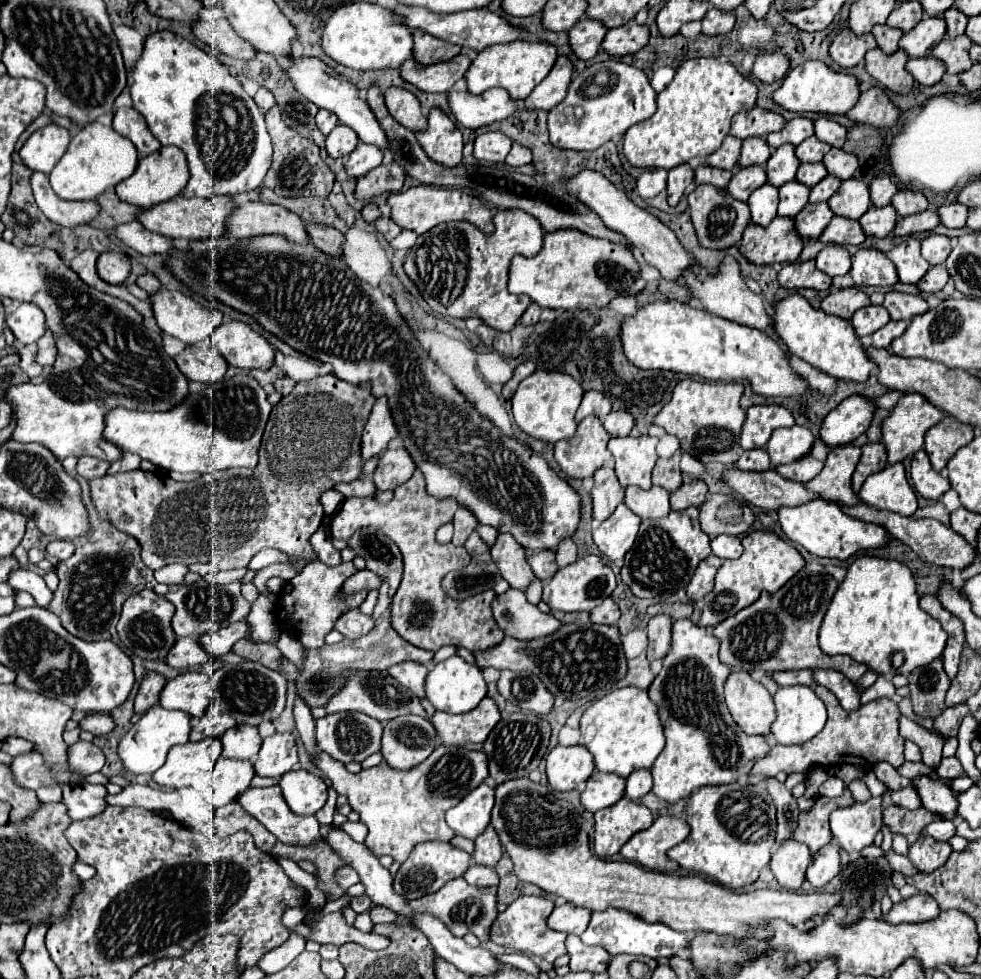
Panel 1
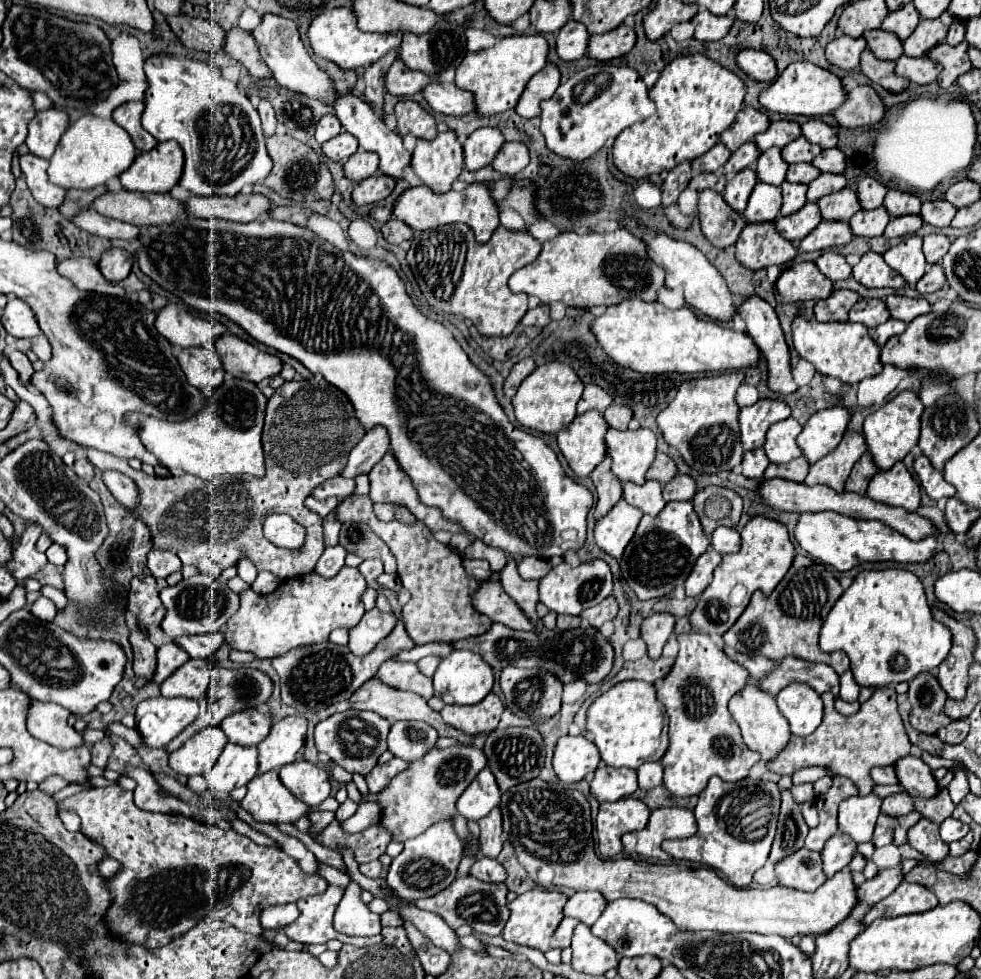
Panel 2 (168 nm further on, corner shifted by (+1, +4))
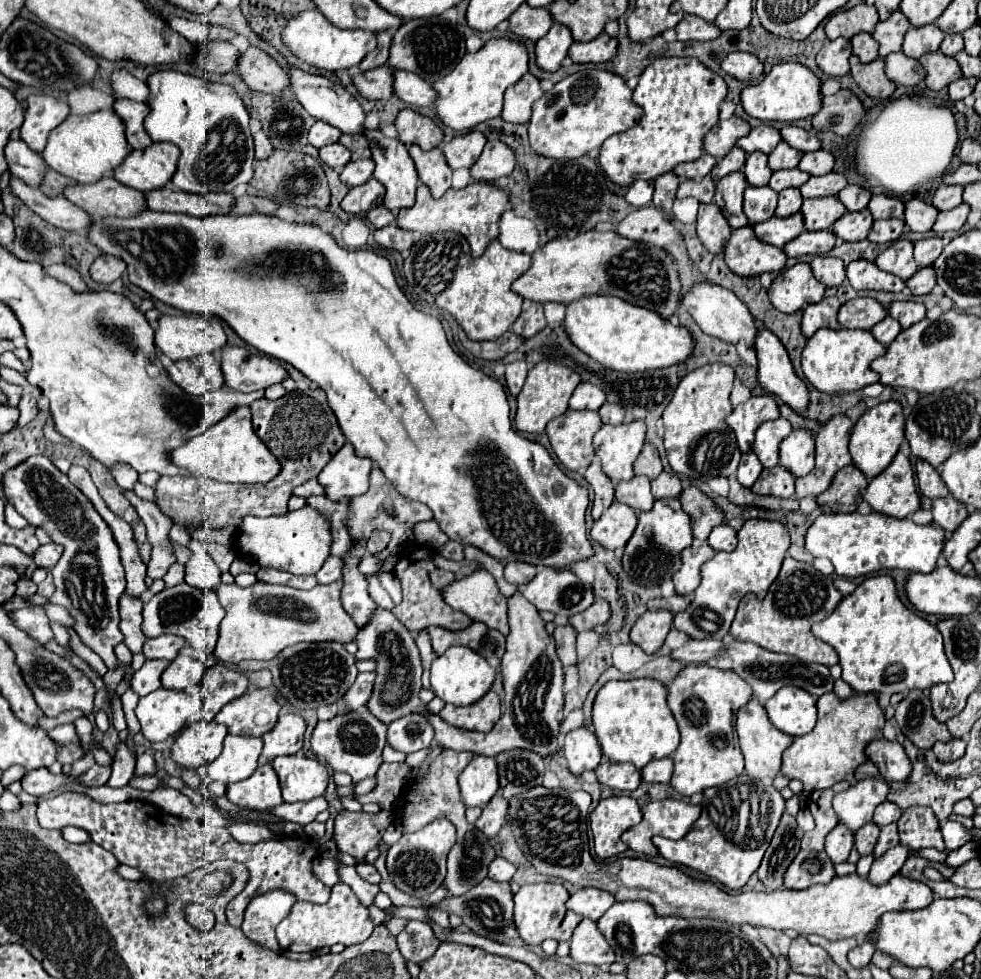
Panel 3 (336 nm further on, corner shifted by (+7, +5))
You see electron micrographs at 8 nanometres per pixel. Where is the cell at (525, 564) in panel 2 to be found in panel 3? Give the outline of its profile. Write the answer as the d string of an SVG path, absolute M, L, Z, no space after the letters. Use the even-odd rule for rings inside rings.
M511 561L505 565L505 579L517 587L527 585L535 577L535 573L537 573L537 567L523 561Z

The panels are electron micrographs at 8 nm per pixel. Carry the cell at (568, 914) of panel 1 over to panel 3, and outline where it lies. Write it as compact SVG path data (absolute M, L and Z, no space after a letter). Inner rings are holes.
M587 887L587 889L579 889L577 893L573 893L569 897L567 909L581 917L597 921L613 903L615 903L615 899L607 891Z

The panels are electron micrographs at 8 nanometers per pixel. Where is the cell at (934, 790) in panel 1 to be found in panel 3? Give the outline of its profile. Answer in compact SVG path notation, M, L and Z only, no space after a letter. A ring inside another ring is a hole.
M897 741L869 743L867 757L879 767L885 781L905 781L911 775L911 761Z

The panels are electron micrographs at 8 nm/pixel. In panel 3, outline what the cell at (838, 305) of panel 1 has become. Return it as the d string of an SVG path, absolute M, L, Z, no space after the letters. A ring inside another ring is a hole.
M825 297L819 303L807 305L807 309L803 311L803 335L811 337L819 327L831 327L831 329L841 329L839 321L837 321L837 311L839 311L841 303L837 297Z

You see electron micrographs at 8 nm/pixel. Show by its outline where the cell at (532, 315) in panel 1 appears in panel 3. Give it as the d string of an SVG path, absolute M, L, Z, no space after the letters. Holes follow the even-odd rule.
M524 300L522 312L517 317L517 321L511 325L511 331L529 339L537 335L545 327L545 317L543 317L543 304L532 303L530 300Z

